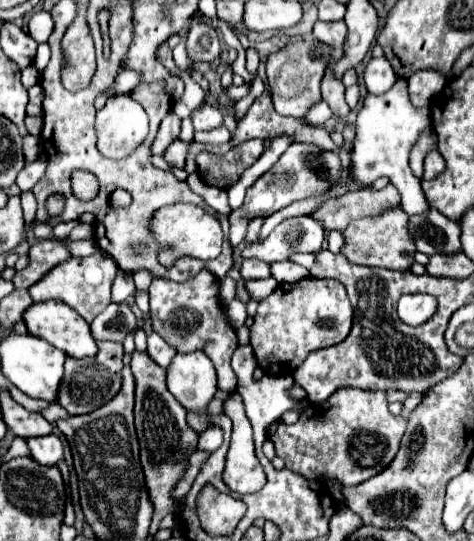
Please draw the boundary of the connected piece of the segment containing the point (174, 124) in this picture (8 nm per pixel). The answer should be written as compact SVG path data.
M171 113L167 119L163 119L163 127L159 129L159 135L153 143L153 153L163 157L165 149L179 137L179 131L181 131L181 119L175 113Z

